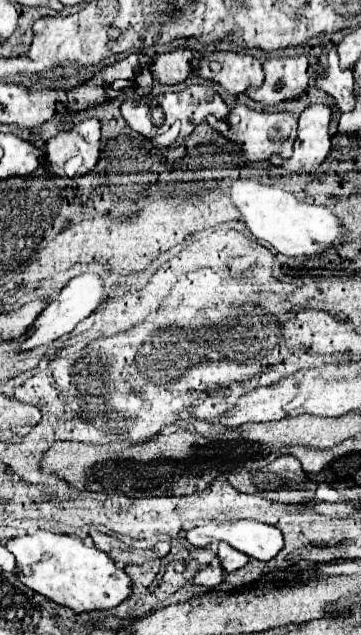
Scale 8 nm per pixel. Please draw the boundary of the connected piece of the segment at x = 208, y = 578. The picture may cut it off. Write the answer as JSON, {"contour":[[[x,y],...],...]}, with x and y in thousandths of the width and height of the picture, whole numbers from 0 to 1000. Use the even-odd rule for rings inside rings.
{"contour":[[[582,885],[571,894],[560,894],[537,910],[532,920],[537,923],[565,923],[565,926],[593,926],[598,920],[609,920],[620,913],[620,898],[609,894],[604,885]]]}

